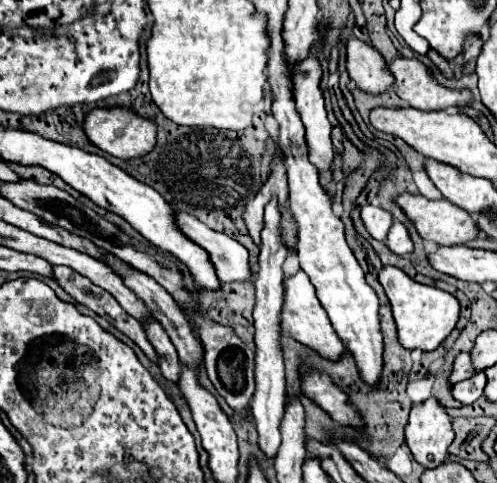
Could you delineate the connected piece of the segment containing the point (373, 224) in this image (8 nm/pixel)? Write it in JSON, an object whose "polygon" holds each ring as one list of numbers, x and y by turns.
{"polygon":[[366,205,362,207,362,221,368,229,368,233,378,239,378,241,384,241,386,235,388,235,388,227,392,227,394,219,392,219,392,213,390,211,384,211,382,207,374,207,374,205]]}

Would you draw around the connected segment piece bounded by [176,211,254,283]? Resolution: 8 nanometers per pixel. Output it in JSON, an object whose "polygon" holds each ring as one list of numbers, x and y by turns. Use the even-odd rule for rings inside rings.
{"polygon":[[176,211,176,221,180,223,188,239,208,251,210,261,214,263,222,283,244,283,252,279,254,273,250,267,250,255,248,249,242,247,242,243,210,229,208,225,184,211]]}

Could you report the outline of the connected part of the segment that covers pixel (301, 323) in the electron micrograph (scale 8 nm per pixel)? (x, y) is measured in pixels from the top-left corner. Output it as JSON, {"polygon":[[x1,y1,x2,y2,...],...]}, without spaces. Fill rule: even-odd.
{"polygon":[[298,271,296,275,292,275,292,277,288,277,284,281,284,307,280,311,280,323,282,323,284,333,288,333,296,341,316,349,326,359,336,361,344,353,344,345,342,345,340,337,336,335,336,331,332,329,332,323,330,323,326,311,322,309,318,297,316,297,314,285,310,283,310,279,308,279,308,275,304,271]]}

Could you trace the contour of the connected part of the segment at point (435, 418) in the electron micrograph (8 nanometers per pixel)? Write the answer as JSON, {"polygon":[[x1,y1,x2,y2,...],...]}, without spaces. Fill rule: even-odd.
{"polygon":[[436,397,412,405,404,433,414,459,424,467,438,467,454,439,452,419]]}

